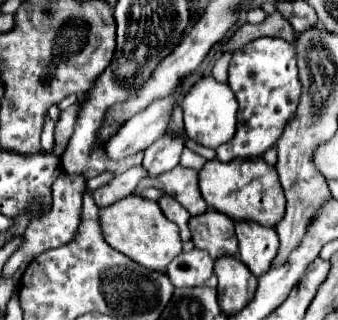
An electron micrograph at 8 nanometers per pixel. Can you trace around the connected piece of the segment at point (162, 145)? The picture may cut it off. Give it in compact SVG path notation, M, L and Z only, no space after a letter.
M163 134L161 140L155 140L147 150L143 158L143 166L149 170L149 176L157 176L165 170L171 170L179 164L181 152L183 152L185 140L175 134Z

